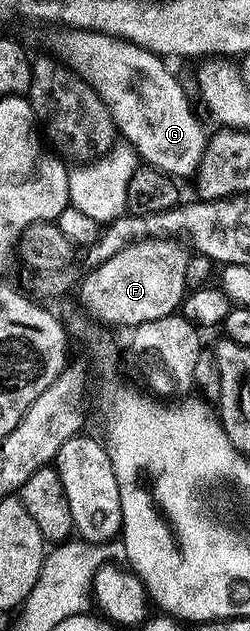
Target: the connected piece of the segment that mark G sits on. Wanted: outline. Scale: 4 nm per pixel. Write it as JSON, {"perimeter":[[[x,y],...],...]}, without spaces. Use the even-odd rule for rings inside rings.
{"perimeter":[[[49,27],[52,28],[40,39],[48,50],[45,52],[57,63],[75,71],[83,83],[94,89],[111,111],[123,142],[133,147],[147,166],[171,177],[193,176],[200,167],[208,137],[192,111],[183,85],[164,64],[167,62],[125,39],[97,31],[79,31],[76,27]]]}

